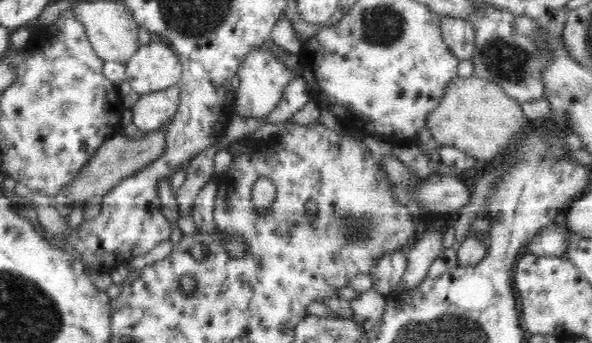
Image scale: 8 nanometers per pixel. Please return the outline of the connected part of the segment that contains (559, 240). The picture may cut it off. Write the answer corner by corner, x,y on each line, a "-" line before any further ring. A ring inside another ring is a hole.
555,223
544,226
527,243
522,246
524,253
531,253
537,256
566,256
568,231
557,226

